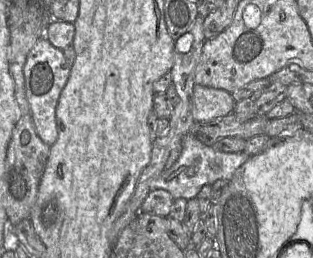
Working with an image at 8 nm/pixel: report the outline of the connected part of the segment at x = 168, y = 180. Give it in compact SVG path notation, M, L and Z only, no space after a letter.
M191 133L182 141L182 151L176 162L158 178L150 183L150 190L163 189L168 191L174 200L190 200L197 197L204 185L212 185L218 180L230 180L235 171L243 165L250 156L245 152L226 153L200 142Z

